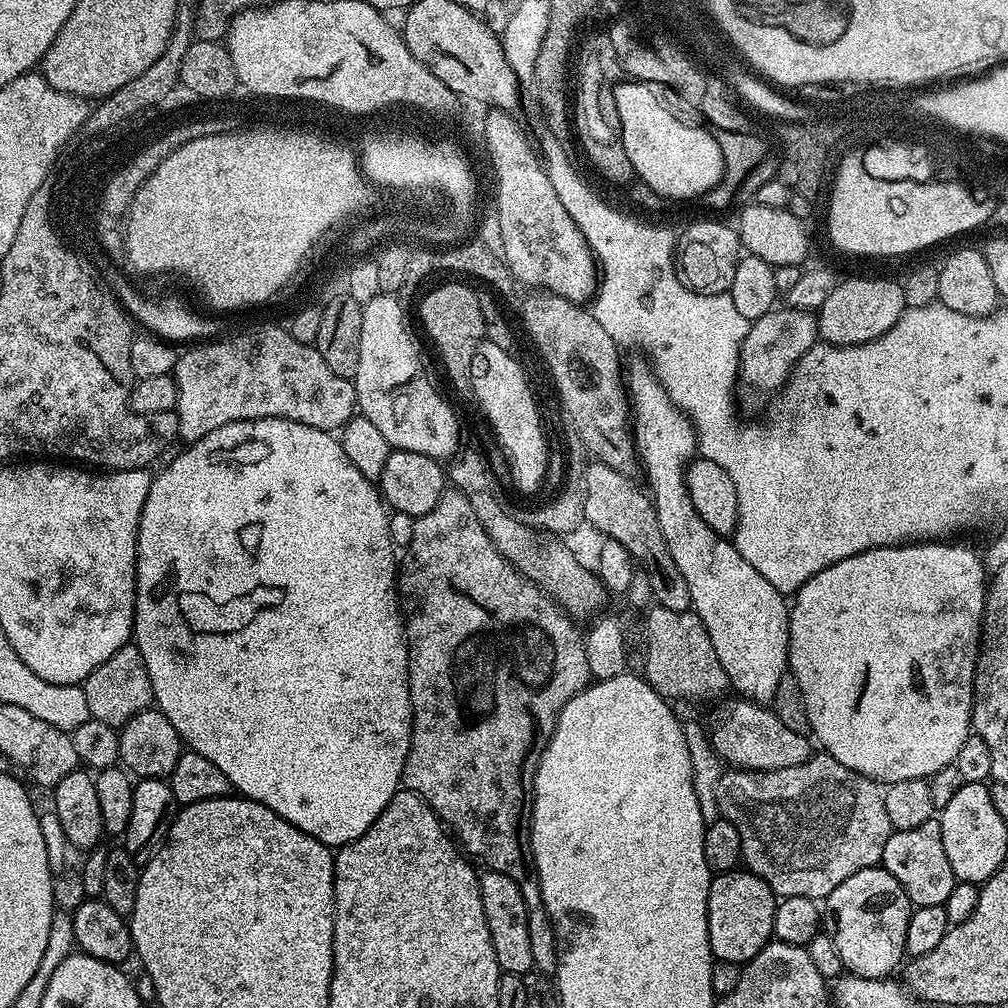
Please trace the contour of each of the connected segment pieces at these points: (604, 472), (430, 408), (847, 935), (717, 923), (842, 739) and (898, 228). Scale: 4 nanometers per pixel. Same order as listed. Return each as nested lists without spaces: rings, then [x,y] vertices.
[[[592,462],[585,470],[585,521],[601,533],[601,537],[622,542],[630,550],[633,560],[648,575],[652,596],[657,605],[668,610],[689,611],[692,607],[690,586],[682,578],[682,570],[674,566],[670,550],[666,550],[666,538],[662,538],[662,526],[658,526],[658,514],[652,504],[651,495],[632,481],[627,472],[619,472],[610,466]]]
[[[381,294],[363,305],[362,346],[358,350],[356,403],[359,415],[370,418],[392,450],[414,450],[430,458],[447,462],[461,451],[460,424],[456,412],[440,397],[428,381],[420,361],[417,337],[404,332],[402,304],[395,295]]]
[[[882,866],[858,870],[858,874],[850,874],[842,886],[834,886],[834,890],[826,897],[826,912],[832,915],[836,925],[830,928],[830,935],[834,938],[834,946],[838,946],[838,954],[842,958],[845,969],[853,976],[862,978],[878,978],[879,980],[891,977],[892,972],[901,967],[906,953],[906,926],[910,922],[910,914],[914,905],[908,901],[906,890]]]
[[[747,870],[722,872],[712,877],[710,898],[708,899],[708,937],[712,947],[712,955],[716,960],[734,962],[745,965],[755,958],[773,939],[774,910],[778,903],[776,893],[770,890],[768,883]]]
[[[909,542],[890,548],[871,548],[862,554],[842,558],[842,562],[834,562],[834,566],[818,570],[814,578],[807,580],[795,592],[790,604],[788,667],[790,674],[798,678],[798,686],[802,686],[802,698],[806,698],[806,714],[810,718],[810,732],[815,743],[829,756],[838,758],[842,766],[884,786],[903,780],[922,780],[955,765],[962,742],[966,742],[972,732],[972,683],[980,653],[980,626],[984,622],[986,573],[979,551],[975,552],[964,544],[948,543],[952,542]]]
[[[846,155],[839,161],[836,185],[828,200],[828,236],[836,248],[852,256],[904,256],[907,252],[920,252],[931,244],[940,244],[959,232],[968,232],[985,223],[984,212],[970,196],[949,186],[920,186],[891,184],[887,178],[880,180],[871,171],[864,172],[859,155]]]

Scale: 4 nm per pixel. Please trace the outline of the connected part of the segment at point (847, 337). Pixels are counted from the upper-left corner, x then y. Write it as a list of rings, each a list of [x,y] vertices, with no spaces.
[[[856,276],[853,280],[841,279],[834,294],[822,302],[816,316],[818,336],[825,344],[854,346],[865,344],[886,334],[904,313],[904,290],[899,283],[883,280],[880,276]]]

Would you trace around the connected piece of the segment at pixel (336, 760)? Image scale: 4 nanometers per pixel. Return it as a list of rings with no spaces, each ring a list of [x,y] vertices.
[[[262,418],[261,420],[239,420],[218,426],[218,430],[210,430],[206,438],[191,441],[185,452],[180,452],[164,469],[152,477],[150,494],[146,494],[146,506],[142,506],[142,518],[138,526],[136,539],[136,616],[132,619],[132,634],[137,650],[142,654],[142,662],[146,662],[146,670],[150,674],[150,686],[155,707],[170,720],[170,723],[181,740],[191,751],[202,754],[202,758],[210,758],[222,774],[232,783],[239,795],[258,802],[274,814],[278,814],[286,822],[298,826],[306,834],[310,834],[318,842],[329,846],[343,846],[362,838],[376,819],[386,810],[390,798],[401,791],[404,779],[404,767],[412,741],[412,703],[410,702],[410,682],[408,681],[408,637],[404,635],[404,618],[400,610],[400,597],[397,592],[398,556],[390,538],[388,525],[389,509],[386,507],[379,487],[368,480],[346,458],[346,450],[342,450],[339,439],[331,432],[323,432],[314,426],[306,426],[302,422],[283,420],[282,418]]]

